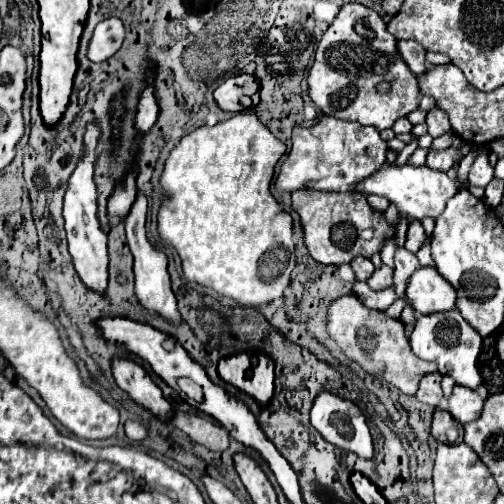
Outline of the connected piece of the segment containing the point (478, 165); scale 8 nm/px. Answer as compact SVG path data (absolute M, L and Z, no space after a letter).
M478 148L478 156L472 162L472 168L468 172L468 180L472 186L488 186L490 180L494 178L494 168L488 162L488 150Z

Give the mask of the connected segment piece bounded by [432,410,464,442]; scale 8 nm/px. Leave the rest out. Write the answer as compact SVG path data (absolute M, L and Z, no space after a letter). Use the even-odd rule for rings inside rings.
M436 410L434 412L434 420L432 420L432 436L438 440L438 442L446 442L446 430L454 426L460 430L460 440L462 440L462 434L464 434L464 428L462 424L446 410Z

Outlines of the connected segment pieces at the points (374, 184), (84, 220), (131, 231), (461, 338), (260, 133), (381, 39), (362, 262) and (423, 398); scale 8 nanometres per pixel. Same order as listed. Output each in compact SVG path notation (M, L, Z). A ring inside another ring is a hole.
M382 166L380 172L374 172L370 178L362 180L360 184L356 184L358 192L364 194L378 194L388 198L392 204L398 206L400 214L408 216L410 220L422 220L424 216L432 216L438 218L440 212L444 212L446 202L458 192L458 186L454 184L454 180L450 180L446 176L446 172L440 170L432 170L428 166Z
M88 124L84 136L84 158L78 162L74 174L70 176L68 190L64 196L64 220L66 220L66 234L68 234L68 248L80 280L100 296L106 294L108 288L108 240L100 228L96 216L96 184L92 180L94 174L94 160L96 160L96 144L98 144L100 130L96 124Z
M138 190L136 194L136 200L126 216L126 238L128 238L128 244L130 244L130 252L134 256L134 276L136 276L136 296L140 300L140 304L156 314L160 314L162 318L166 318L168 322L174 322L178 324L182 318L180 318L180 312L176 308L176 296L170 288L170 276L168 276L168 258L162 250L154 248L150 242L148 242L148 236L146 236L146 212L148 212L148 198L142 190Z
M436 312L420 316L414 324L414 330L410 334L410 346L412 352L422 358L438 364L438 372L444 376L452 376L458 386L478 388L482 384L482 376L478 370L478 356L482 350L482 336L460 316L460 312Z
M254 112L236 114L216 126L200 126L186 134L170 152L160 178L168 198L158 212L158 232L164 242L176 248L186 280L230 296L242 306L262 306L284 294L294 268L292 216L282 210L270 192L274 166L284 152L284 142L280 142Z
M356 2L342 6L336 20L324 32L308 74L308 88L312 102L326 116L354 120L376 130L392 128L398 118L406 118L420 104L418 76L408 70L396 52L396 38L386 30L386 22L372 8ZM380 82L388 82L390 90L380 94Z
M362 256L358 260L354 258L350 266L354 268L358 280L368 280L368 276L372 276L372 272L374 272L374 264L368 258L362 258Z
M436 372L436 374L428 374L420 380L420 388L416 392L416 398L424 404L430 404L430 406L438 406L440 400L442 400L442 388L440 388L440 380L442 376Z

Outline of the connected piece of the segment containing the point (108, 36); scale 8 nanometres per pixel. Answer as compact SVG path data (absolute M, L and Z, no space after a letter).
M120 18L102 20L96 26L94 36L90 40L88 58L92 62L104 62L120 50L122 42L124 42L124 24L122 24L122 20Z

